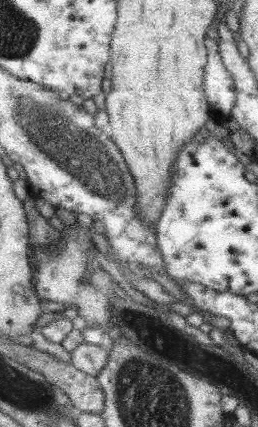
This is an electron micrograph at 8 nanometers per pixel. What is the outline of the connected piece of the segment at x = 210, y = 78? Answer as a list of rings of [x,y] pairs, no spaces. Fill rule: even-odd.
[[[206,39],[206,49],[208,49],[208,60],[204,66],[204,78],[202,85],[206,101],[211,110],[230,116],[230,110],[234,106],[234,81],[232,75],[226,71],[224,64],[220,61],[220,54],[217,44],[212,39]]]

